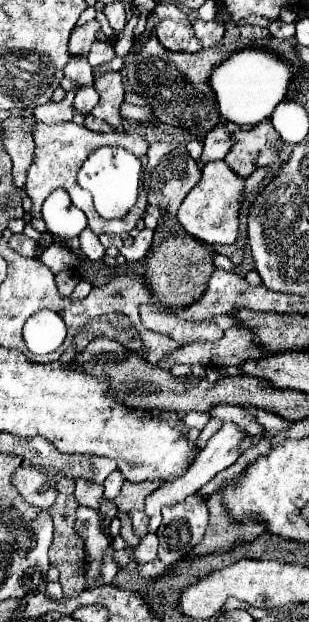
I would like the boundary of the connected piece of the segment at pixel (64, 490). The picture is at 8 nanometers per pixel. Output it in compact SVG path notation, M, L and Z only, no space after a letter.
M58 477L58 497L56 503L48 509L48 515L54 521L54 541L50 547L50 563L58 569L60 573L60 585L64 589L64 597L76 597L80 591L84 591L84 541L78 537L76 529L74 529L74 519L76 519L76 497L74 497L74 479L68 477Z

